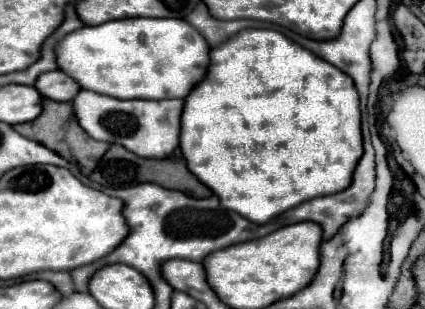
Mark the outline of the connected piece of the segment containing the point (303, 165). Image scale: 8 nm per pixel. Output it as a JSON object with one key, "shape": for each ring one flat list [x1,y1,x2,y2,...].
{"shape":[[247,28,237,32,233,38,225,40,223,44,211,48,209,52,209,70,205,78,189,92,185,98,183,114,181,114,181,152,187,160,187,168,197,176,199,182,209,186,213,194,219,196,221,208,233,210,241,216,245,216,249,222,265,224,279,214,299,206,305,200,311,200,313,196,327,196,333,192,341,192,341,188,349,186,349,180,353,178,353,168,357,166,357,160,363,156,363,138,361,138,361,112,359,112,359,96,355,90,353,80,345,76,341,70,333,68,333,64,325,64,319,56,313,56,313,52,301,48,293,40,289,40,285,34,277,30,261,30,261,28]]}

